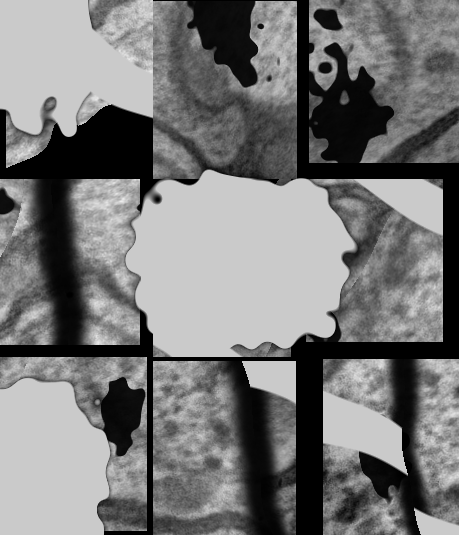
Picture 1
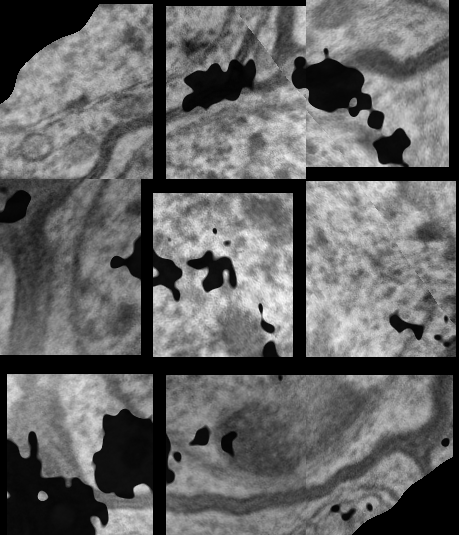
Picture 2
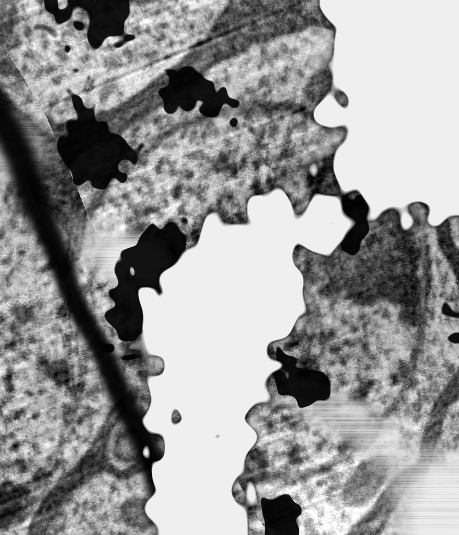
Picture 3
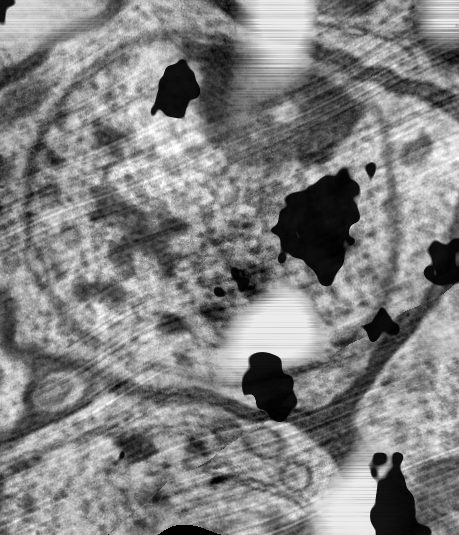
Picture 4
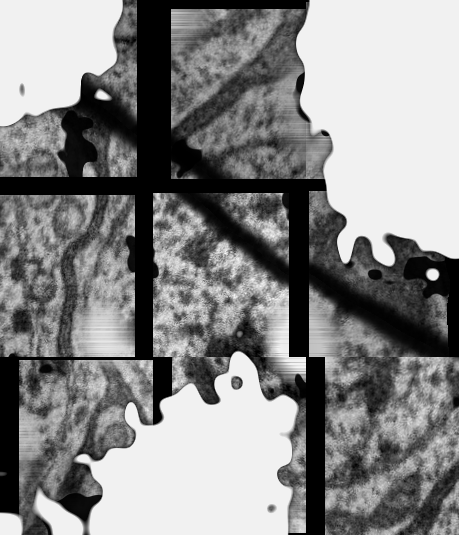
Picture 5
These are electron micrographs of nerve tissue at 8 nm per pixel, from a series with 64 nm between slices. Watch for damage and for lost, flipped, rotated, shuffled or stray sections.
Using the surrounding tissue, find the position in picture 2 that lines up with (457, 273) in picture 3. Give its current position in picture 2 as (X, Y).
(367, 459)

